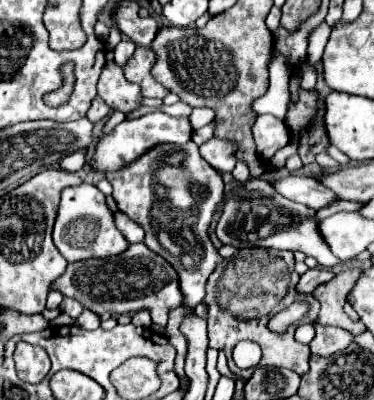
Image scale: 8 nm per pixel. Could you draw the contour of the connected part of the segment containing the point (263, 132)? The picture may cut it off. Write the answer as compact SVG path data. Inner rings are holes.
M258 115L252 133L254 133L258 157L262 161L270 159L278 149L282 149L290 141L288 127L274 115Z

